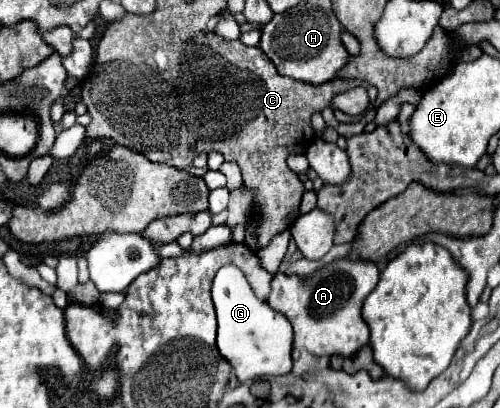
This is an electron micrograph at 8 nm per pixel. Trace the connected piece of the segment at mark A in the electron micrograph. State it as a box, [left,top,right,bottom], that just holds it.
[268,259,380,359]

